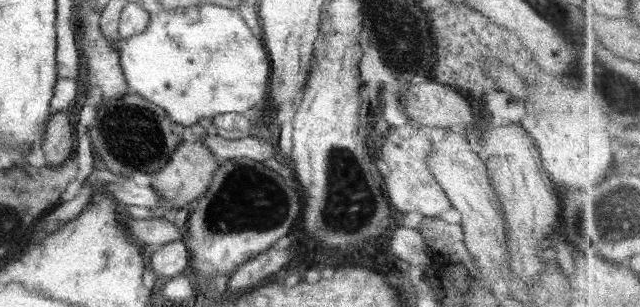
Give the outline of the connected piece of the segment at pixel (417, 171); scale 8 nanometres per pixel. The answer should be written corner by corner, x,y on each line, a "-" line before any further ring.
407,123
401,126
381,127
383,147
379,158
389,166
389,174
383,176
388,202
402,214
419,212
423,216
443,216
452,208
452,202
443,187
434,179
428,165
428,156
432,150
432,141
425,127
411,127

